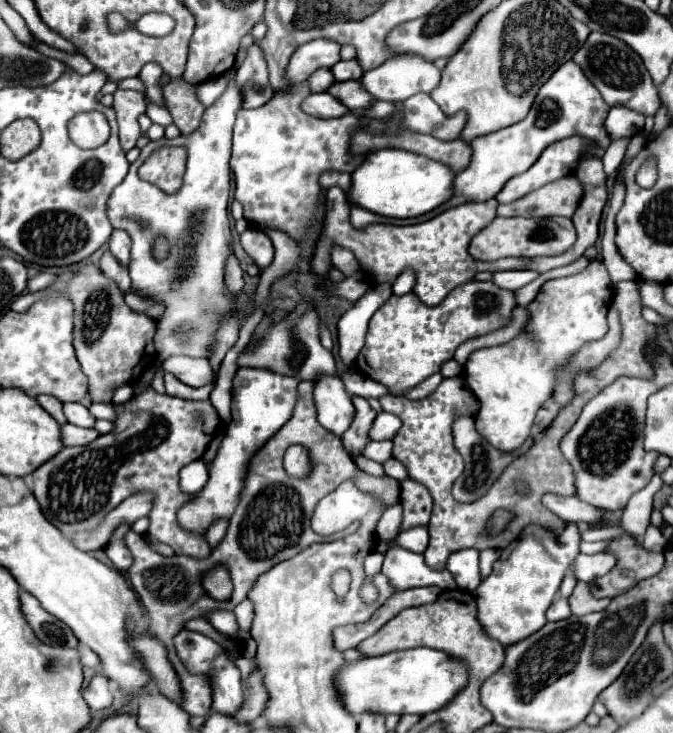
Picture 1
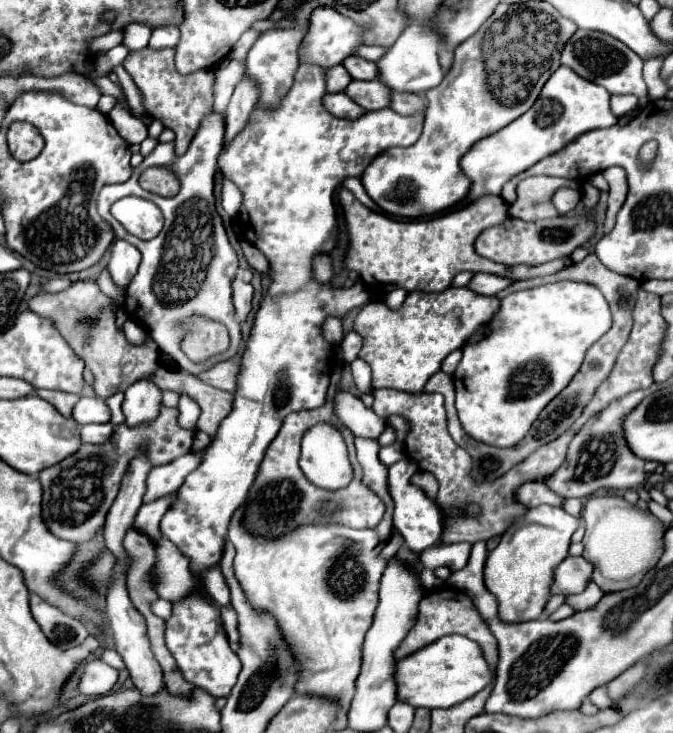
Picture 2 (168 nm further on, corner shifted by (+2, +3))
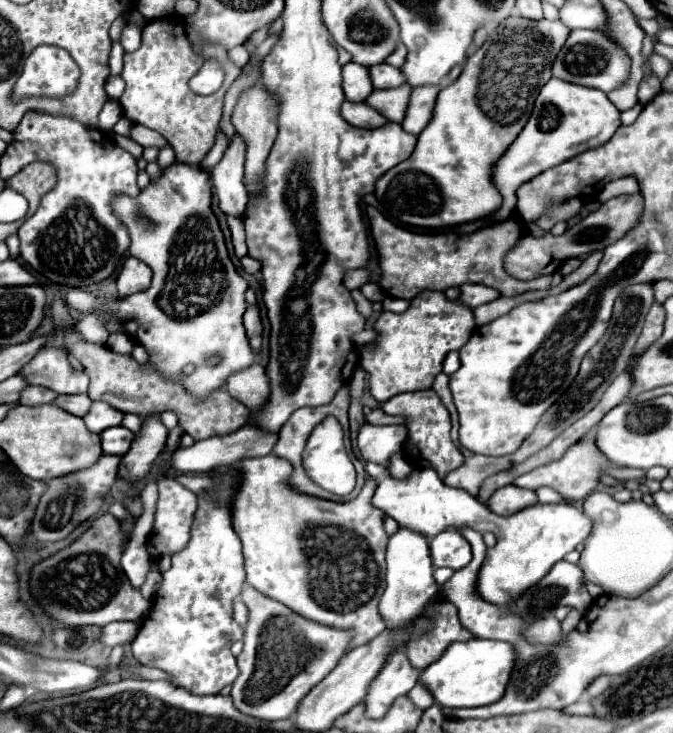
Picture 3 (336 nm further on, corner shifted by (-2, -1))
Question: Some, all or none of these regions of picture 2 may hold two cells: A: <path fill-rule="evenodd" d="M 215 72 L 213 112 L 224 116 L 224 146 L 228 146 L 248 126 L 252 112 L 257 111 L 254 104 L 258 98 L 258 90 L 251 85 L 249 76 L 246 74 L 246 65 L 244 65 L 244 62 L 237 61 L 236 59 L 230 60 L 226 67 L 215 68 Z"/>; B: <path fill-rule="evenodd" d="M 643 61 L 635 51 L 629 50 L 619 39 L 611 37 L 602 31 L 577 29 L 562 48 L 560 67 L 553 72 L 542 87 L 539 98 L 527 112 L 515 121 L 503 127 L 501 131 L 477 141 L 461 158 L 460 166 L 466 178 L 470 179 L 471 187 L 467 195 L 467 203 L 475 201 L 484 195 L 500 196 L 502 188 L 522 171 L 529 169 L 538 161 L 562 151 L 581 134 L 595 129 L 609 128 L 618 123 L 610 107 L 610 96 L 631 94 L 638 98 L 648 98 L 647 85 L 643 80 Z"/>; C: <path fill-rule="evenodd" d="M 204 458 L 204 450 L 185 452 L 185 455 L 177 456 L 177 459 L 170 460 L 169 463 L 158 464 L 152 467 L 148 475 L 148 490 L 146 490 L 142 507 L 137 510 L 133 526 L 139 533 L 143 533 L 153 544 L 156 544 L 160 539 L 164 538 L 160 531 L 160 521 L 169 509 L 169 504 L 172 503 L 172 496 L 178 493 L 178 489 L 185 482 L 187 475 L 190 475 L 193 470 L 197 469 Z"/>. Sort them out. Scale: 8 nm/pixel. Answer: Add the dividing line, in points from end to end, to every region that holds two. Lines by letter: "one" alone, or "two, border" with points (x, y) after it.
A: two, border (246, 74), (234, 87), (224, 115)
B: two, border (560, 66), (567, 66), (586, 80), (600, 84), (610, 95)
C: two, border (171, 496), (164, 495), (144, 503)

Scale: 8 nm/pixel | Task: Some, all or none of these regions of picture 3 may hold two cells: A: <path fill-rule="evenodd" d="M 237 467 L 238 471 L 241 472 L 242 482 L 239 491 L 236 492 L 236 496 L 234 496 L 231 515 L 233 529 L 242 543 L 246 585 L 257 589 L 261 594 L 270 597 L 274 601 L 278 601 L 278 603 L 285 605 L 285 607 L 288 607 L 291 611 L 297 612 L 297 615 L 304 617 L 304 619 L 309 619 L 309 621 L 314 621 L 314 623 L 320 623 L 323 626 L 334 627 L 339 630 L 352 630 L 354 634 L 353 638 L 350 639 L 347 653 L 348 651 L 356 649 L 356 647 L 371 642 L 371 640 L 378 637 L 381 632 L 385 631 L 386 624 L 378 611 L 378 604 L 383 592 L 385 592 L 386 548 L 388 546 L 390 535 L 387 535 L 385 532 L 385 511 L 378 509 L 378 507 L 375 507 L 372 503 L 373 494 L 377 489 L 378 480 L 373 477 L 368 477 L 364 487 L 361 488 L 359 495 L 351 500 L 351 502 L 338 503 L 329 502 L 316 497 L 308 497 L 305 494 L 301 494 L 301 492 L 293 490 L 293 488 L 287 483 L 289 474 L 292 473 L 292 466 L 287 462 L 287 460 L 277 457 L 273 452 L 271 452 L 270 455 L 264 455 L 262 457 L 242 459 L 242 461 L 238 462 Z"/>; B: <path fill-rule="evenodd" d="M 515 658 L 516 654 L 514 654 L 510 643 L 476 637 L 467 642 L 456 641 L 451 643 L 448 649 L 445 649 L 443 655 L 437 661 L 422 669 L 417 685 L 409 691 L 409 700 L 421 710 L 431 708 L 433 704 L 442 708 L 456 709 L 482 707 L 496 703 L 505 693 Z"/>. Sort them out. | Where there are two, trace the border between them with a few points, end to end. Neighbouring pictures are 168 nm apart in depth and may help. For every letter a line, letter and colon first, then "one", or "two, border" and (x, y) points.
A: one
B: two, border (418, 682), (431, 693), (436, 703)

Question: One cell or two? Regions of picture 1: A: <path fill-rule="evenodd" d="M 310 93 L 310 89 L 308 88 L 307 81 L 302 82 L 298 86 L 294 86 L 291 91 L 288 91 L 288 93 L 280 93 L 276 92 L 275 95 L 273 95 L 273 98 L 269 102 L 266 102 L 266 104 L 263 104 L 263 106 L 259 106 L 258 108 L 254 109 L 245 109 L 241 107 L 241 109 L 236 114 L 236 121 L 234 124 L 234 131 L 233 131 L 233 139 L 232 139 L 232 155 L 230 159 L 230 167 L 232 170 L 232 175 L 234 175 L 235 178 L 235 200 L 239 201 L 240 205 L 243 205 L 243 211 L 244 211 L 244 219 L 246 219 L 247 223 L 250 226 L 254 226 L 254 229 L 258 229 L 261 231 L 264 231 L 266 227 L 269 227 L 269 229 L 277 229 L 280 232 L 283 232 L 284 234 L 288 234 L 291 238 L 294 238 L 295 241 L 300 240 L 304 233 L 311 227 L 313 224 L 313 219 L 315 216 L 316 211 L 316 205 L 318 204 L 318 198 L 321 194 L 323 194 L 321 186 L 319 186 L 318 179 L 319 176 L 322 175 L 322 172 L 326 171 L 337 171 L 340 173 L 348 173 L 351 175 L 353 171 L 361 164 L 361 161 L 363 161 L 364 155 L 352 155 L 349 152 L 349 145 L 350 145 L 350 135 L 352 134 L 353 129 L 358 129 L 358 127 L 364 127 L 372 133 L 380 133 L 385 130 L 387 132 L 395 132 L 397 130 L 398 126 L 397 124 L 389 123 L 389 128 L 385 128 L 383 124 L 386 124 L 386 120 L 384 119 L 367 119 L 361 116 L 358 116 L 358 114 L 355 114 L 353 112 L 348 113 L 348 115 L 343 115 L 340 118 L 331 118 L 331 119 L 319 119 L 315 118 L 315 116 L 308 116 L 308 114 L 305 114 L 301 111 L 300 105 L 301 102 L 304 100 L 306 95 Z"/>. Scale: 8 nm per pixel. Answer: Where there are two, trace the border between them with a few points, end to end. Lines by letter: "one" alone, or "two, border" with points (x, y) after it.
A: one

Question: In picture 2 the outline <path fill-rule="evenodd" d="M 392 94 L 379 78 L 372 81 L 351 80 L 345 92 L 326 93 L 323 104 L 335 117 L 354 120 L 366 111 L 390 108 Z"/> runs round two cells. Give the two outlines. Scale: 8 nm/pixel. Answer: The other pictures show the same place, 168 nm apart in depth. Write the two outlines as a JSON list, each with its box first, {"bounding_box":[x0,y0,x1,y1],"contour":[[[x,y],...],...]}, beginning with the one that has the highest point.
[{"bounding_box":[345,78,392,111],"contour":[[[379,78],[372,81],[351,80],[345,92],[366,111],[390,108],[392,92]]]},{"bounding_box":[323,93,366,120],"contour":[[[326,93],[323,101],[325,109],[335,117],[354,120],[365,114],[366,110],[355,103],[348,93]]]}]

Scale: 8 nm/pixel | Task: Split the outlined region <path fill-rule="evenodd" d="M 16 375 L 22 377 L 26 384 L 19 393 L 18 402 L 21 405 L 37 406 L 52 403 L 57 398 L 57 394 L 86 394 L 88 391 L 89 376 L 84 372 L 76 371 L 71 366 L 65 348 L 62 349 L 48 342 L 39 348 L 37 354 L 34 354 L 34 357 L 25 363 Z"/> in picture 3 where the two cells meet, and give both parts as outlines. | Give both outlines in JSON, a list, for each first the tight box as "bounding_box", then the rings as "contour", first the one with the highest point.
[{"bounding_box":[16,342,89,394],"contour":[[[48,342],[16,375],[22,377],[26,385],[45,387],[55,394],[86,394],[88,391],[89,376],[71,366],[65,348]]]},{"bounding_box":[19,385,57,406],"contour":[[[26,385],[19,393],[19,403],[21,405],[37,406],[52,403],[57,398],[55,391],[45,387]]]}]

